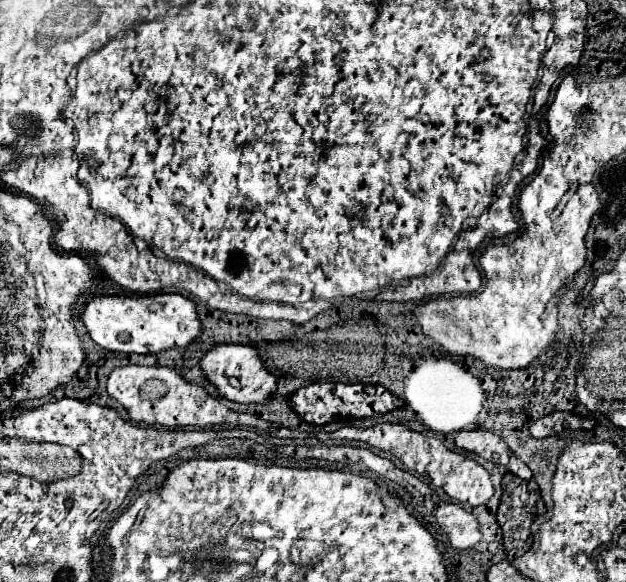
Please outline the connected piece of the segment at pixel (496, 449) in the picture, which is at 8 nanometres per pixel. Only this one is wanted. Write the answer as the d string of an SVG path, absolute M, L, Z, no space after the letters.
M460 431L456 435L456 445L464 451L470 451L470 453L476 453L480 455L482 459L488 459L494 455L494 453L500 453L500 445L502 445L502 439L496 437L494 433L490 431Z

